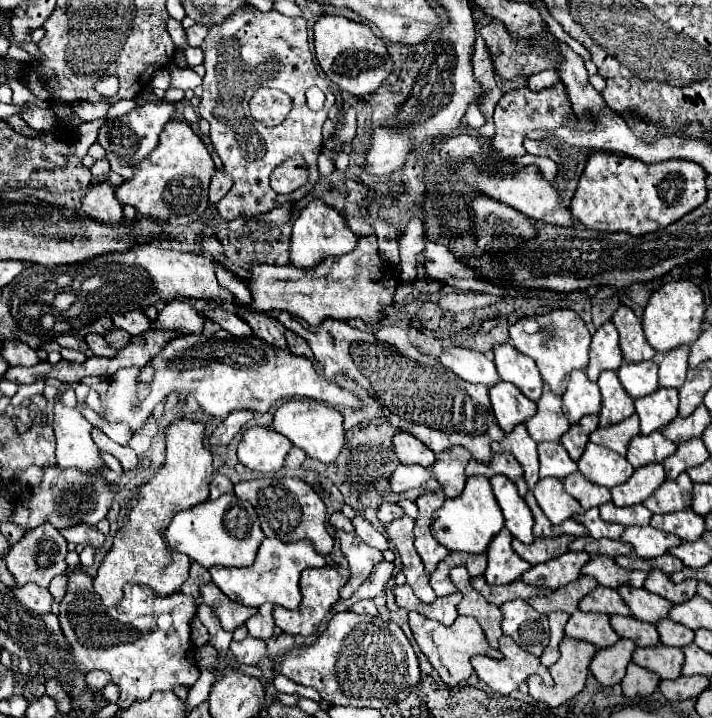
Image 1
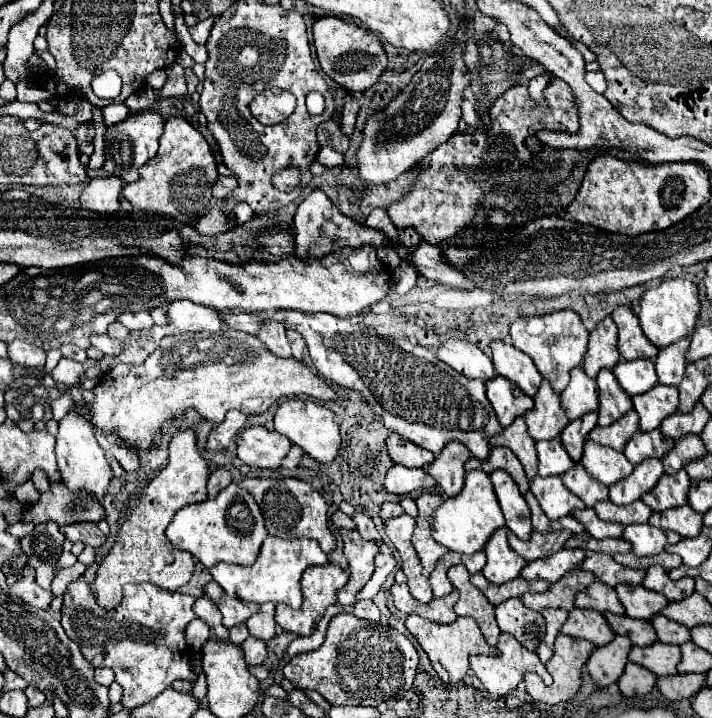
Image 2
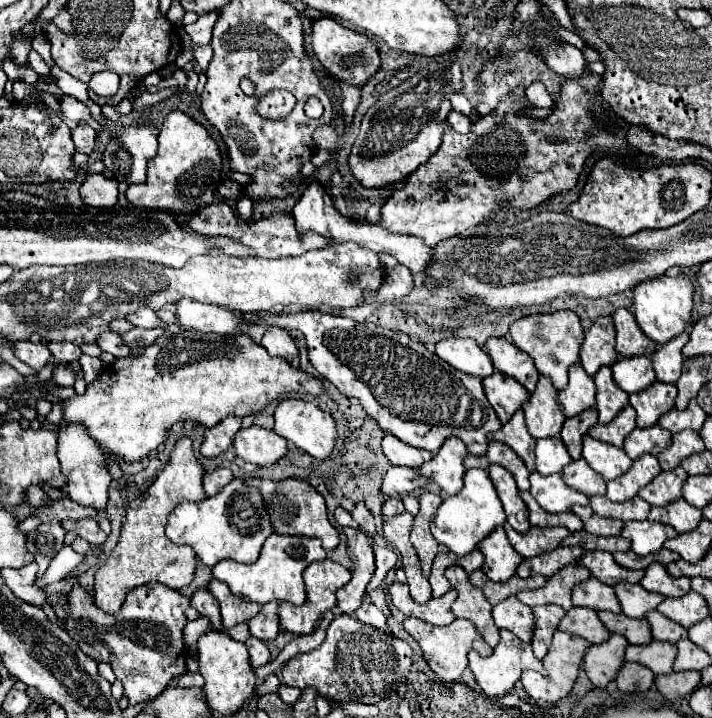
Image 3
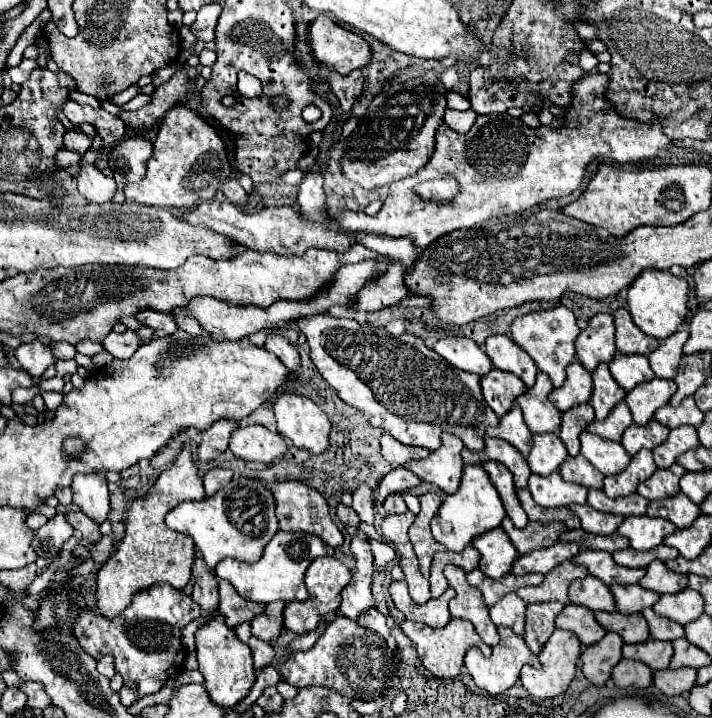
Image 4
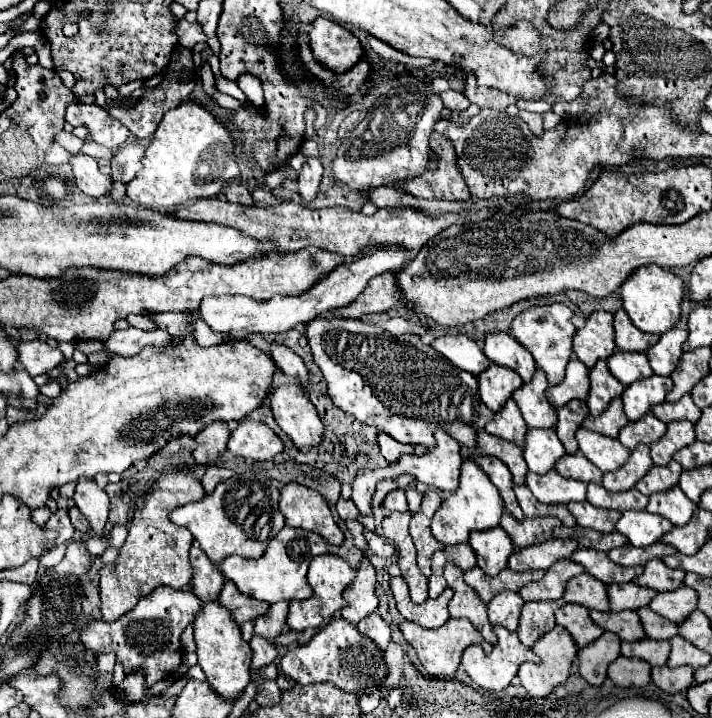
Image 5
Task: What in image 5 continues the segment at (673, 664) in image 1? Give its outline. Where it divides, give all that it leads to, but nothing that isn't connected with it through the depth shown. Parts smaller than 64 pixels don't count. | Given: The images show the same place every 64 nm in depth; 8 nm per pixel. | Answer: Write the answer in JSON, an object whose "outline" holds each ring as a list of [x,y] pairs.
{"outline":[[[650,640],[642,642],[622,642],[622,656],[646,660],[650,666],[664,666],[670,654],[670,642],[666,640]]]}

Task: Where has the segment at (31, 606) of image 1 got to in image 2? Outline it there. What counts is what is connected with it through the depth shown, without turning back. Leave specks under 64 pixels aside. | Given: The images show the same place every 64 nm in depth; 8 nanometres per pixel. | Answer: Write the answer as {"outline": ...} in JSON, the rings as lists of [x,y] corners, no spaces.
{"outline":[[[30,568],[22,570],[22,578],[18,578],[14,586],[10,586],[10,592],[16,594],[24,604],[40,610],[46,610],[54,598],[50,590],[44,590],[34,582],[34,570]]]}

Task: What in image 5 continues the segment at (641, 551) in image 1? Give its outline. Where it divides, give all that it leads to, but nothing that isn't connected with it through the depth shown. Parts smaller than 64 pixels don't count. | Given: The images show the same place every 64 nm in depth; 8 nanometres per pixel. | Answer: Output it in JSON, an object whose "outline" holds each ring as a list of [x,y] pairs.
{"outline":[[[630,510],[622,512],[622,518],[616,524],[616,530],[624,534],[632,546],[646,548],[654,542],[658,542],[668,530],[672,530],[672,524],[666,522],[662,516],[654,516],[646,510]]]}

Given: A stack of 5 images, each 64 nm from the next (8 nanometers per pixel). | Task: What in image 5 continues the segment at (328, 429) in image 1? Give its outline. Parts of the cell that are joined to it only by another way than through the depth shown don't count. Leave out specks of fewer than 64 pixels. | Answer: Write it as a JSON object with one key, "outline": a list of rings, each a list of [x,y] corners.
{"outline":[[[298,384],[276,388],[270,394],[270,408],[280,430],[294,442],[296,448],[316,448],[322,444],[322,418]]]}

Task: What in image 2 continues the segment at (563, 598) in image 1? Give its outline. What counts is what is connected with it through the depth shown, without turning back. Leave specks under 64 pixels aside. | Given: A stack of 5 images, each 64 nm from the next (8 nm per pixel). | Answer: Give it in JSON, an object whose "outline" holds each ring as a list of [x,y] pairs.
{"outline":[[[578,568],[572,574],[566,574],[566,578],[562,578],[560,582],[552,584],[546,594],[524,594],[522,602],[536,612],[542,612],[546,608],[562,608],[570,612],[574,608],[576,594],[588,588],[594,580],[594,574],[588,574]]]}

